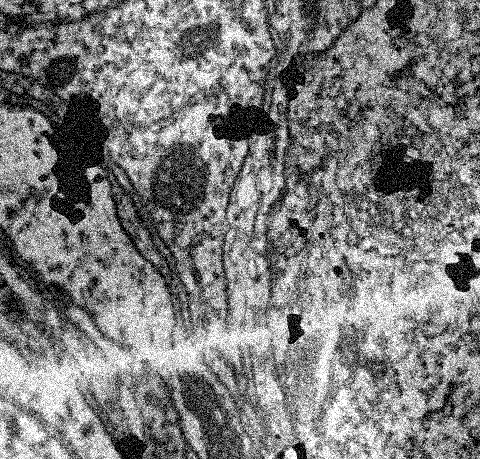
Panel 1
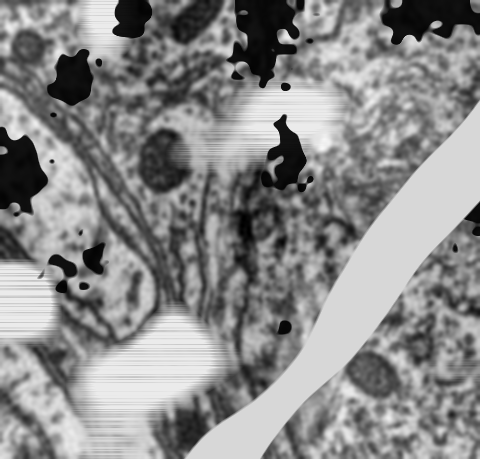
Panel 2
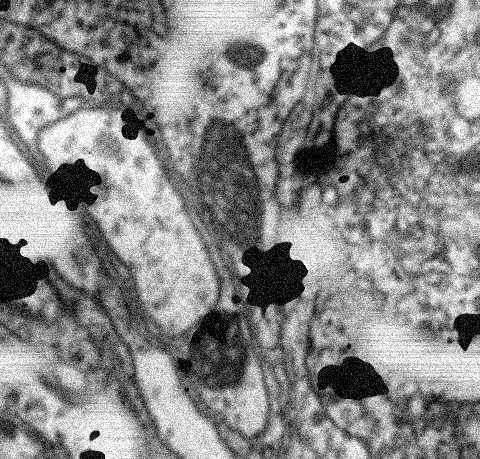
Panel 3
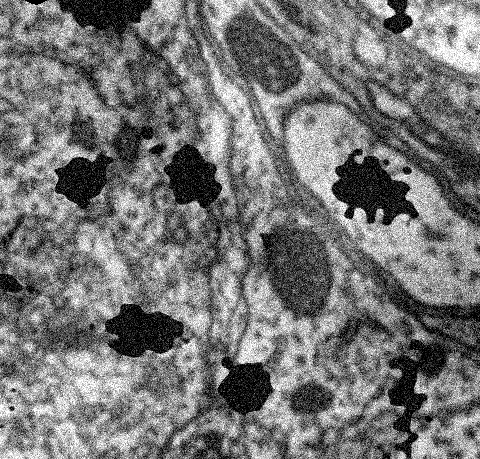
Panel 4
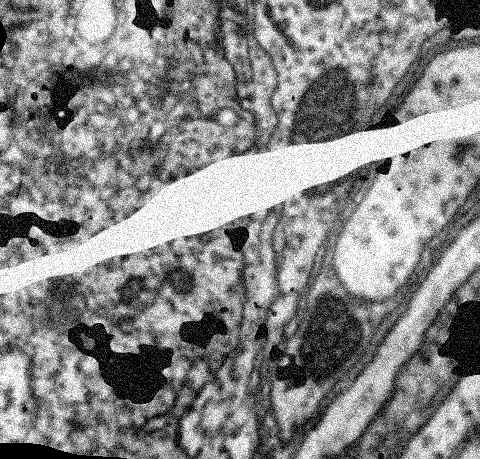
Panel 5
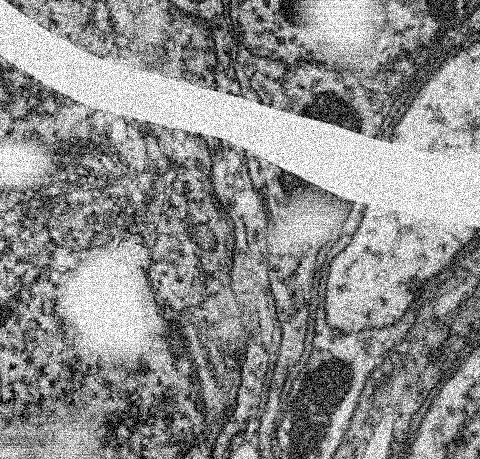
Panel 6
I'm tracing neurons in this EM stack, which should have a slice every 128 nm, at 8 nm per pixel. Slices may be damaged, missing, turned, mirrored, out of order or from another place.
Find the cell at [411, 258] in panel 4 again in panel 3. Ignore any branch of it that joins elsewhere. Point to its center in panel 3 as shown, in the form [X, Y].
[102, 155]

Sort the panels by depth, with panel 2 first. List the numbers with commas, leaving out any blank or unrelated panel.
2, 1, 6, 4, 5, 3

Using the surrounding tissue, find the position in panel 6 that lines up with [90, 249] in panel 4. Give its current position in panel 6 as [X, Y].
[117, 233]

